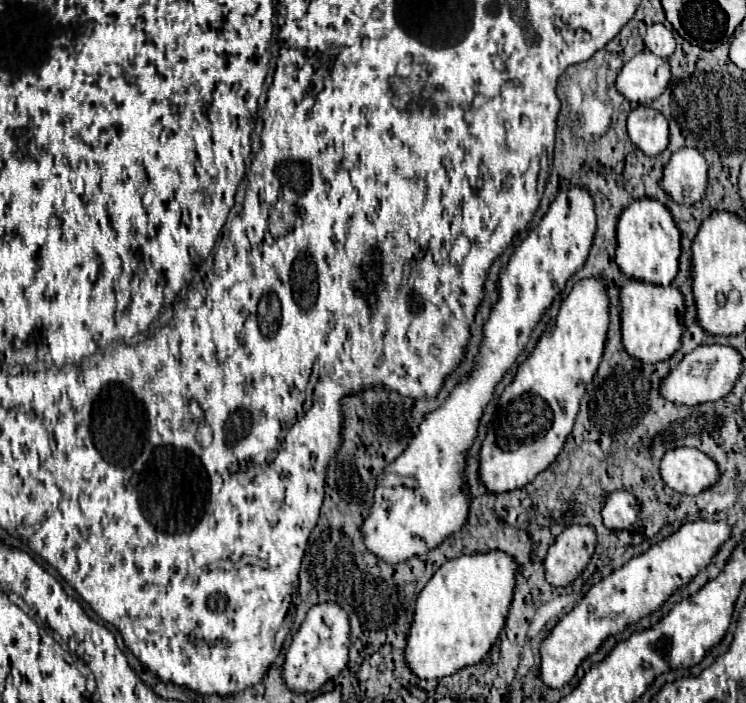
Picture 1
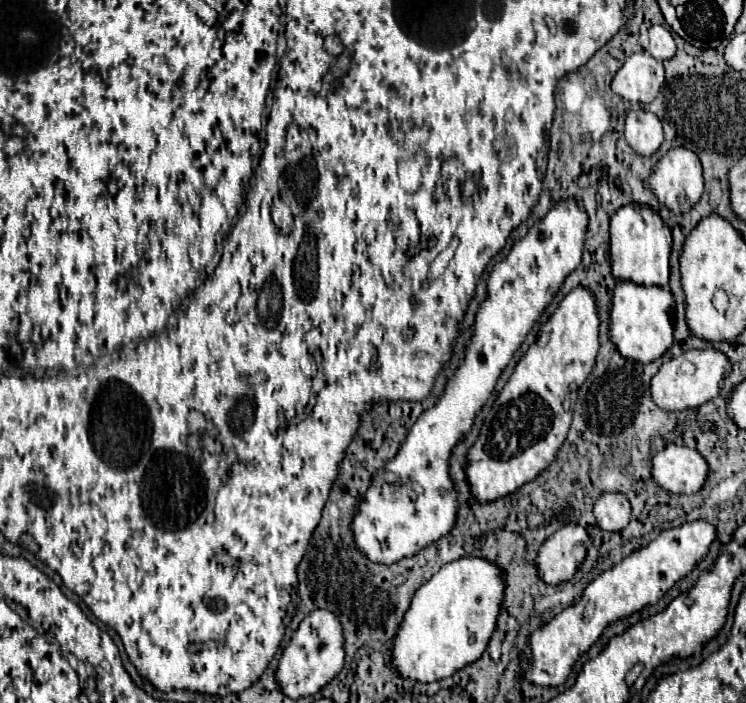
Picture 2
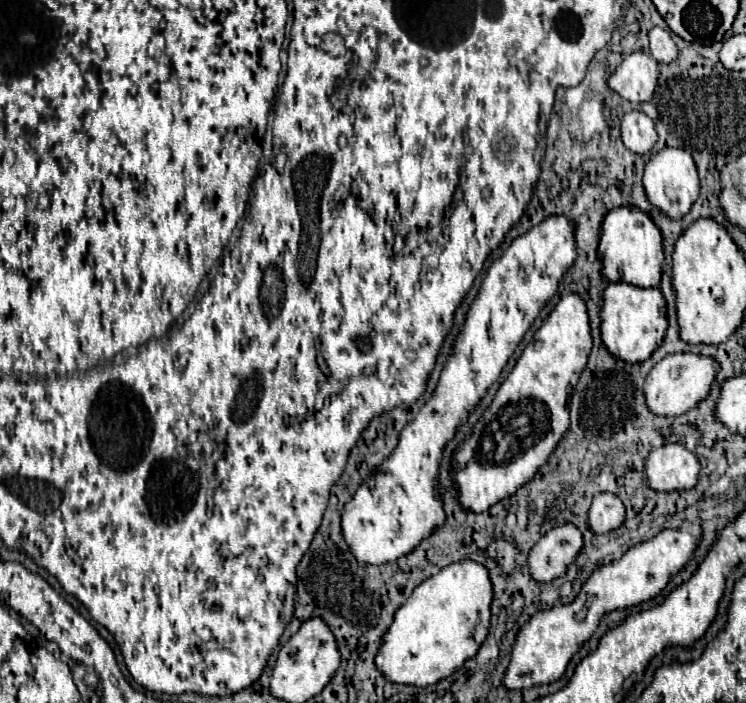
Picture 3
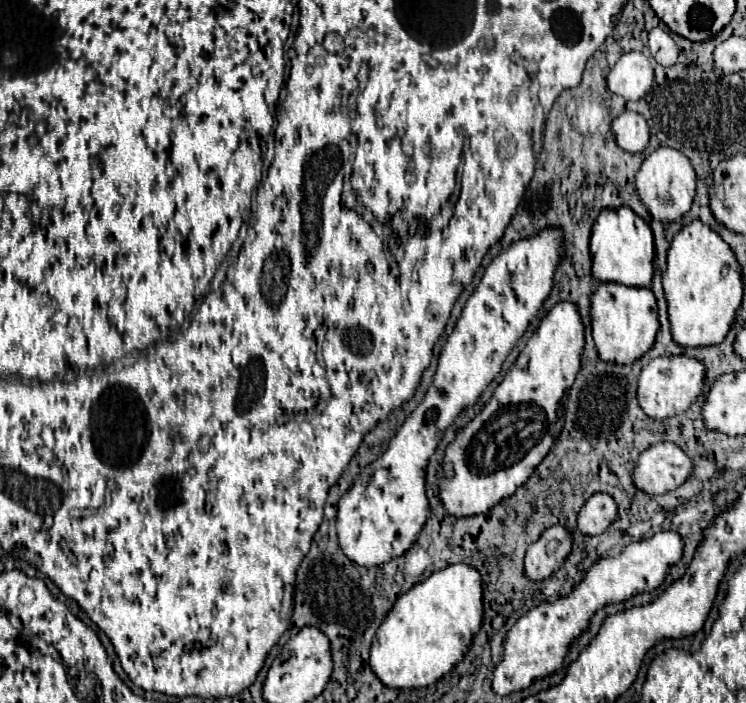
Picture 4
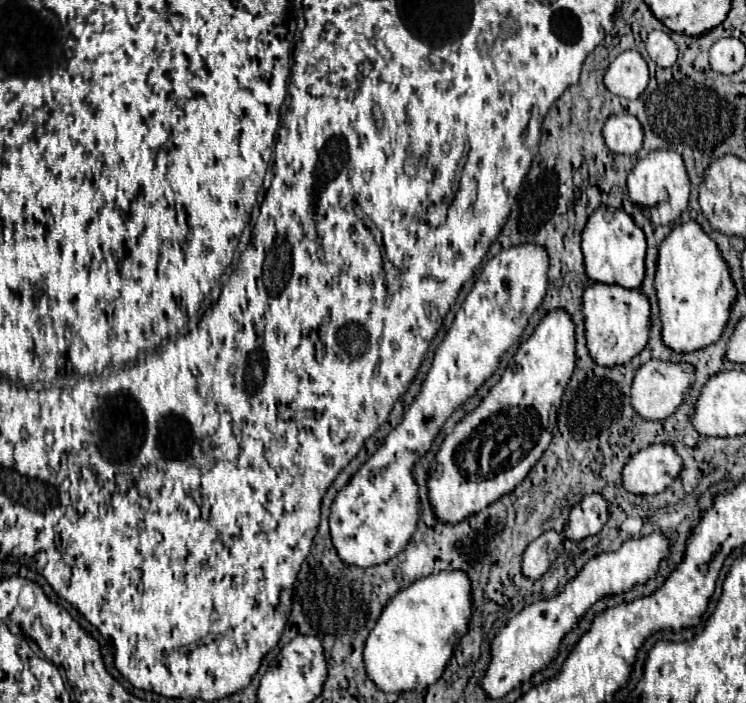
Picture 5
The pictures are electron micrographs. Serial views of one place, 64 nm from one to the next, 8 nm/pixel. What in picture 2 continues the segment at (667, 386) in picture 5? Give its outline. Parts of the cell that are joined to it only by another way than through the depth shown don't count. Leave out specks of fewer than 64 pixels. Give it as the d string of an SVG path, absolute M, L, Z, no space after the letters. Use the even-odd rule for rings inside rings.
M712 348L710 350L688 350L664 362L660 370L656 372L656 376L652 376L650 380L652 402L658 408L664 408L666 412L682 412L682 410L698 408L718 394L720 382L728 370L730 370L730 362L722 352L712 350Z

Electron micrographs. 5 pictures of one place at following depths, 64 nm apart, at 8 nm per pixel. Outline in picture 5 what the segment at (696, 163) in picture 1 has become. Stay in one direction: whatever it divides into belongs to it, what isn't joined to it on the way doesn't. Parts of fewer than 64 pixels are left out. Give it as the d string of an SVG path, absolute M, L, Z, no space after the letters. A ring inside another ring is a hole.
M656 150L642 158L638 158L636 166L630 170L628 180L628 200L640 208L644 208L654 224L672 224L680 218L680 214L688 206L688 194L690 194L690 182L684 168L684 160L680 154L672 150Z

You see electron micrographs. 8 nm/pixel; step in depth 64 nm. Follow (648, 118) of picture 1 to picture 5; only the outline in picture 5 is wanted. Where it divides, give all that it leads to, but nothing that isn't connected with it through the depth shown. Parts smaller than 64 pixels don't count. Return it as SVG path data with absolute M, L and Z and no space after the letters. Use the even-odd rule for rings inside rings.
M614 114L602 128L604 142L612 154L636 156L642 150L642 126L630 114Z

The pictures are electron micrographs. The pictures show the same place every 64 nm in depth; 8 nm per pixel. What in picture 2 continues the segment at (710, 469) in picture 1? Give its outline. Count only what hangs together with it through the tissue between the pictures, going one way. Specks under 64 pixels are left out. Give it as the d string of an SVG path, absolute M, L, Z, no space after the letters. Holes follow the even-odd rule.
M668 444L652 458L652 478L674 494L694 494L708 476L706 460L692 448Z

